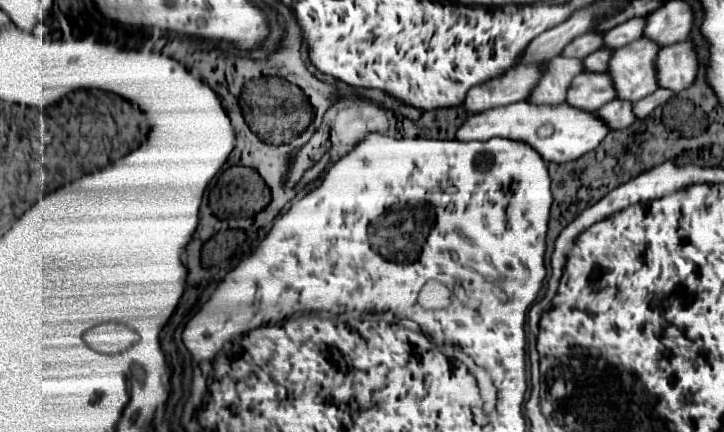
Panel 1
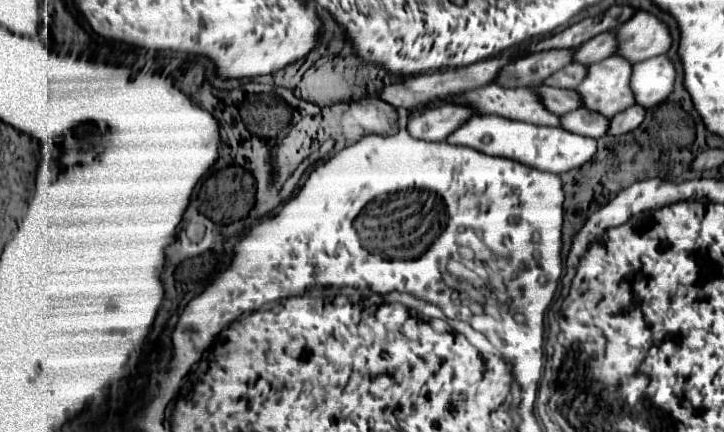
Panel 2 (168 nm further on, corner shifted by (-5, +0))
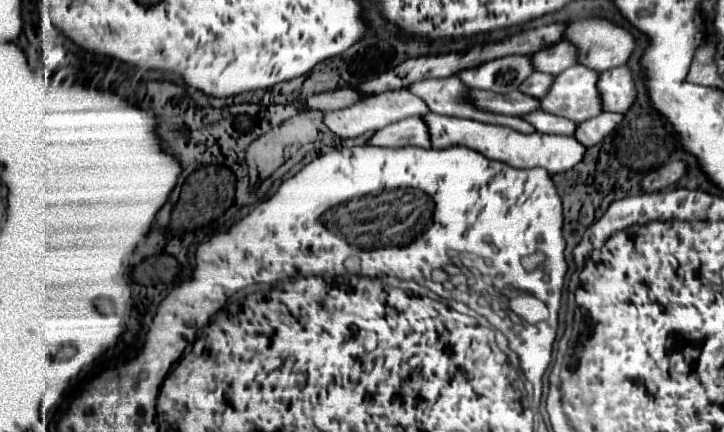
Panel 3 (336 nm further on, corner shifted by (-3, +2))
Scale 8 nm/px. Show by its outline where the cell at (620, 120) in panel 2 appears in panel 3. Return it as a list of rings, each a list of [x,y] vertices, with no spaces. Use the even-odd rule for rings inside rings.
[[[601,113],[599,117],[579,123],[579,127],[575,131],[575,139],[587,147],[593,147],[593,145],[601,143],[605,137],[609,137],[623,119],[625,119],[623,113]]]

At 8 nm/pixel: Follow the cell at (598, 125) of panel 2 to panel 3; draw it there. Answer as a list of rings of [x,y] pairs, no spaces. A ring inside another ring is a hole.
[[[537,111],[533,115],[525,115],[525,119],[533,121],[535,129],[539,133],[559,133],[559,135],[575,135],[575,129],[577,129],[577,123],[571,121],[571,119],[565,119],[565,117],[559,117],[559,115],[553,115],[553,113],[545,113],[545,111]]]

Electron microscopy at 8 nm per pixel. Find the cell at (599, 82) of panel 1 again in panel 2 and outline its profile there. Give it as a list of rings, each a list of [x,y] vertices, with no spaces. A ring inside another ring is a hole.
[[[543,85],[543,107],[547,105],[547,111],[555,111],[555,115],[569,113],[573,109],[579,109],[579,95],[571,89],[555,89]]]

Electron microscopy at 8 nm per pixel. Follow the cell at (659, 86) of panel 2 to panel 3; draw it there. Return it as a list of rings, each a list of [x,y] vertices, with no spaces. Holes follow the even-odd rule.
[[[617,67],[601,73],[601,95],[605,111],[627,113],[637,99],[637,85],[629,67]]]

